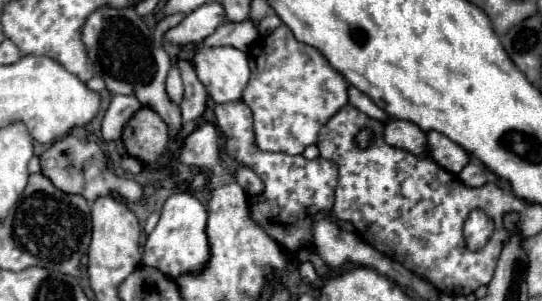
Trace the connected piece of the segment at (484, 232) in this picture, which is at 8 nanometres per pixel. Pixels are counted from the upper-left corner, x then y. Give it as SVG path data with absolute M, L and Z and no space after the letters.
M473 210L469 218L465 220L465 240L469 250L479 250L487 244L487 240L493 234L493 220L483 212L483 210Z

